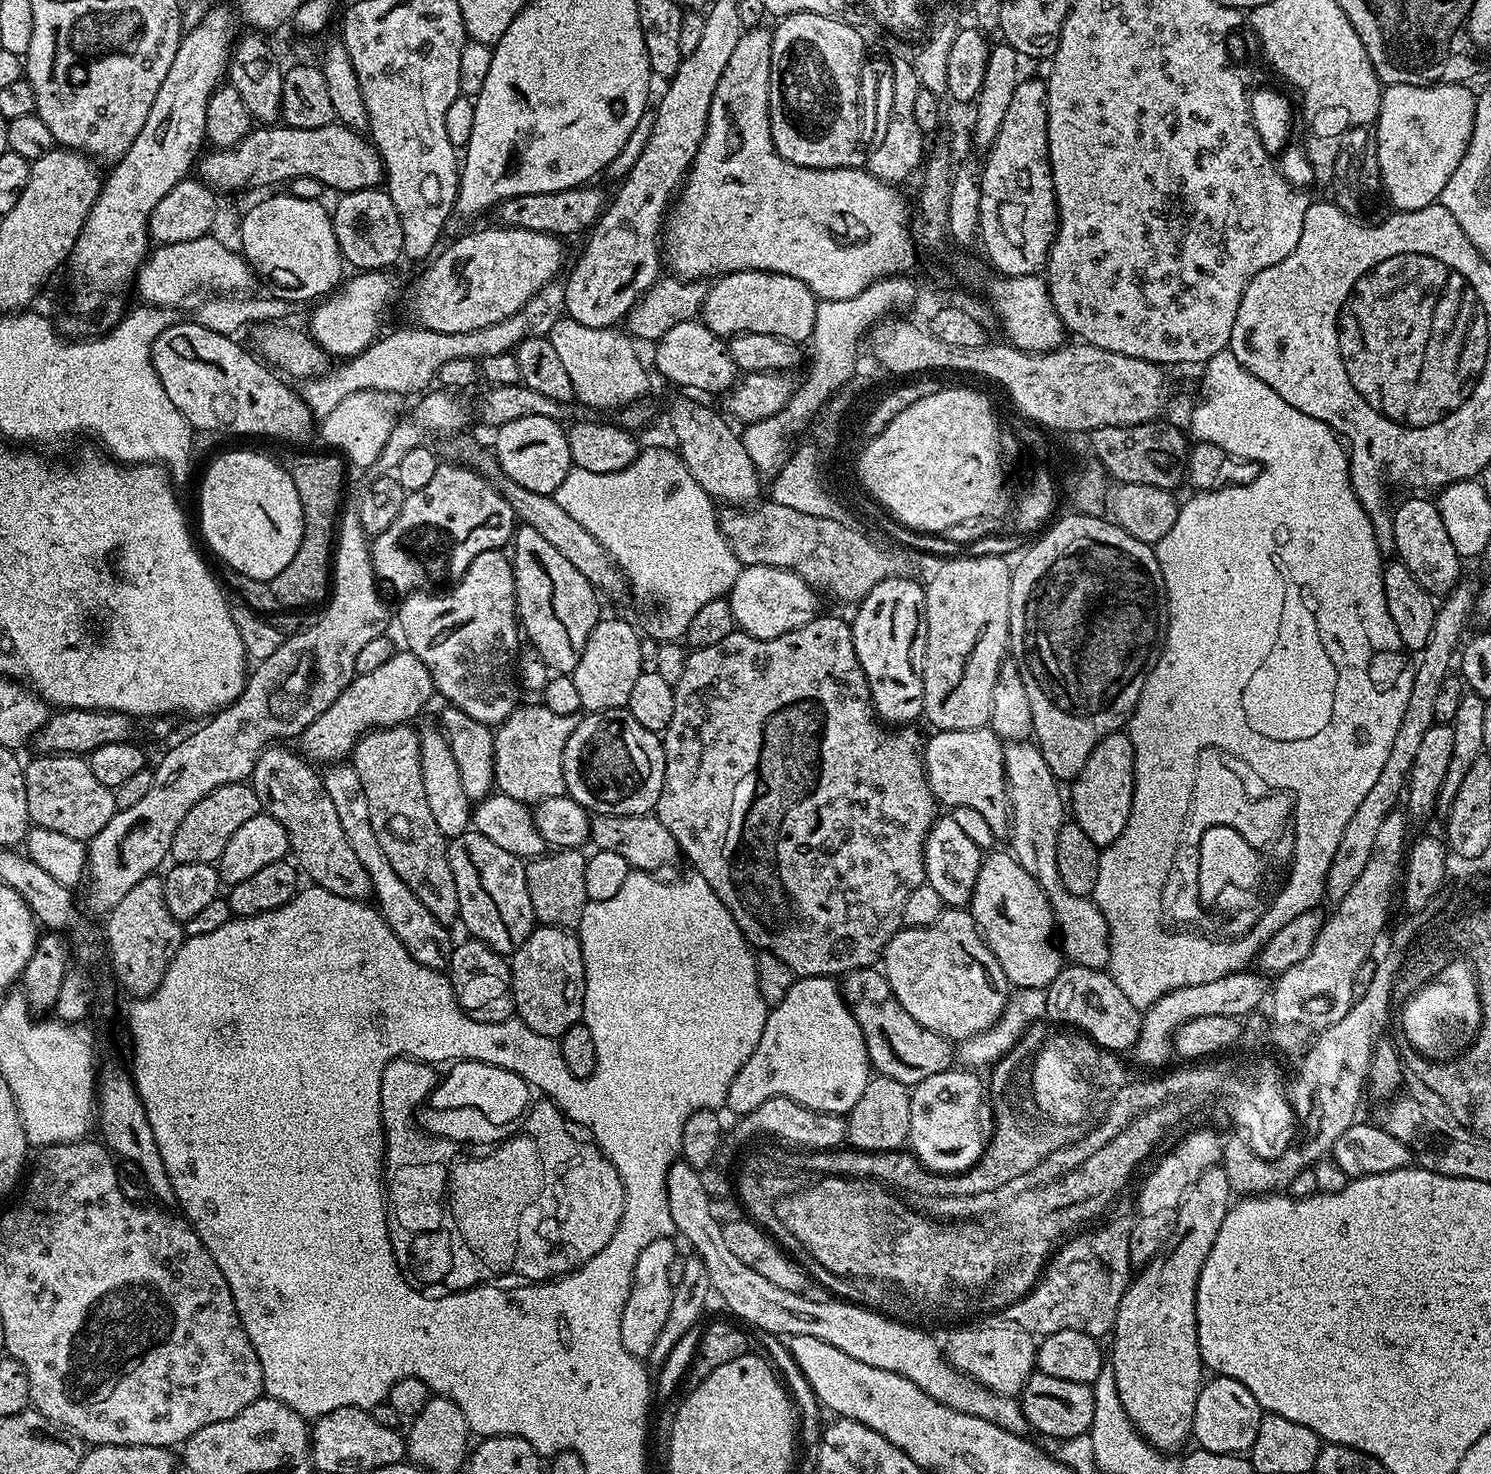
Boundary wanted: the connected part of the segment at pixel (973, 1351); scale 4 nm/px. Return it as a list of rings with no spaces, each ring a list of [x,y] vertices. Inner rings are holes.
[[[979,1326],[960,1328],[957,1332],[950,1333],[948,1341],[945,1339],[942,1347],[953,1368],[994,1390],[999,1396],[1019,1397],[1036,1368],[1036,1345],[1033,1335],[1020,1329],[994,1330]]]

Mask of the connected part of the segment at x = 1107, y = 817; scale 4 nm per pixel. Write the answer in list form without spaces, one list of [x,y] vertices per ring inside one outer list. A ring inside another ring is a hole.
[[[1121,730],[1102,738],[1098,746],[1086,758],[1086,766],[1071,781],[1070,816],[1077,826],[1103,850],[1112,844],[1126,830],[1130,810],[1134,802],[1134,746],[1127,731]]]

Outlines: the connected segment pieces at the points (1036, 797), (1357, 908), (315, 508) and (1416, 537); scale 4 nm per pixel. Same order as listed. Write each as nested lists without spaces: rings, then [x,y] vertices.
[[[1012,742],[1004,749],[1005,776],[1010,805],[1010,839],[1012,856],[1042,886],[1056,920],[1058,944],[1065,957],[1078,966],[1107,969],[1110,958],[1110,938],[1106,918],[1095,899],[1070,894],[1058,878],[1056,839],[1058,830],[1066,822],[1066,800],[1060,797],[1061,785],[1046,766],[1040,749],[1032,742]]]
[[[1394,807],[1390,810],[1390,814],[1386,814],[1382,826],[1378,829],[1370,860],[1345,898],[1333,907],[1332,916],[1330,914],[1325,919],[1314,950],[1306,954],[1297,965],[1290,966],[1288,970],[1279,973],[1275,979],[1277,982],[1274,994],[1272,996],[1271,993],[1270,996],[1272,1012],[1270,1011],[1268,1038],[1271,1044],[1273,1042],[1278,1049],[1292,1052],[1304,1043],[1307,1045],[1320,1032],[1329,1029],[1335,1022],[1340,1022],[1352,1008],[1356,998],[1353,994],[1354,977],[1358,972],[1358,967],[1362,966],[1362,962],[1373,955],[1372,950],[1386,924],[1394,884],[1397,885],[1400,880],[1406,858],[1406,845],[1410,840],[1408,823],[1410,823],[1410,817],[1403,807]]]
[[[316,452],[313,456],[292,456],[283,461],[290,478],[294,478],[298,498],[302,498],[304,515],[304,533],[298,546],[298,554],[294,554],[290,566],[286,566],[286,570],[282,570],[282,574],[278,574],[268,584],[273,598],[286,608],[304,608],[307,604],[318,603],[320,599],[321,603],[330,592],[334,541],[338,535],[342,505],[345,503],[343,500],[346,464],[339,455],[324,452]]]
[[[1404,500],[1392,512],[1392,529],[1396,556],[1418,578],[1418,582],[1433,597],[1443,598],[1460,583],[1462,558],[1450,542],[1450,534],[1442,526],[1442,514],[1435,503],[1428,500]]]

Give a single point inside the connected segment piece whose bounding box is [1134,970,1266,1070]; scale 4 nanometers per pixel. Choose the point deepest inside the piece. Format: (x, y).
(1238, 994)

